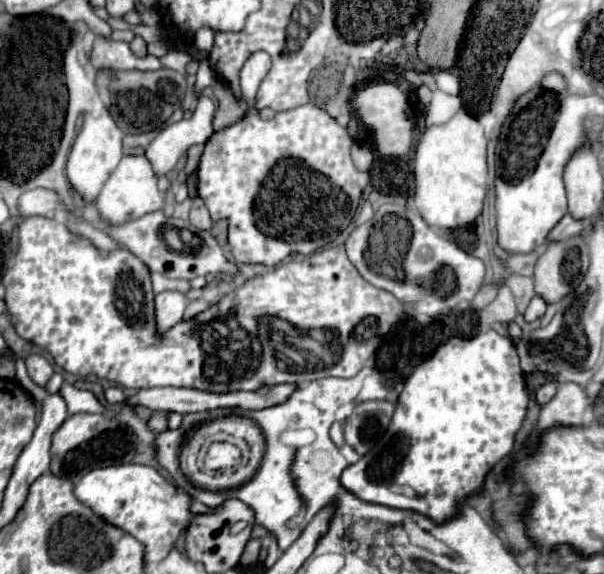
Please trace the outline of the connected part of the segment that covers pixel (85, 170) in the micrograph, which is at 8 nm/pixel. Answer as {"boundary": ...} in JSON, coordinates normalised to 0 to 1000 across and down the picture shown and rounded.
{"boundary":[[[172,192],[166,202],[139,199],[136,220],[129,226],[129,237],[126,237],[116,272],[113,272],[113,314],[116,314],[119,328],[129,331],[129,338],[142,352],[156,348],[166,338],[175,310],[182,307],[182,296],[189,296],[189,289],[205,272],[202,268],[202,240],[205,240],[205,230],[185,206],[182,192]]]}

